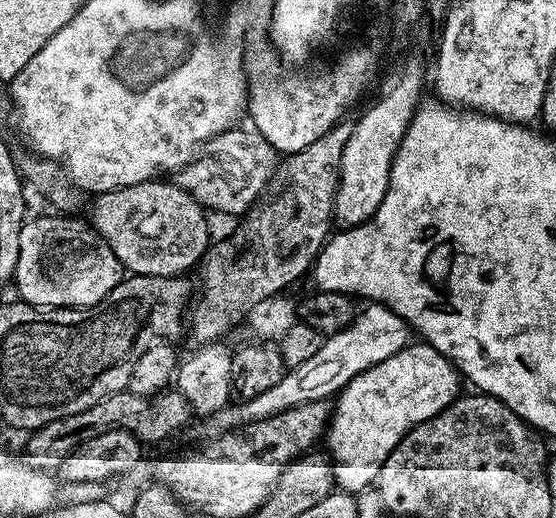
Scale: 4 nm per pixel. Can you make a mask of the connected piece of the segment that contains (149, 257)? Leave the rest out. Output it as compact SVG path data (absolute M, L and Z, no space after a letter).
M166 179L146 180L137 186L125 186L112 192L100 192L91 204L89 223L96 234L103 239L119 259L128 273L136 276L178 276L182 277L191 267L198 265L207 253L207 216L202 204L198 204L181 186Z

